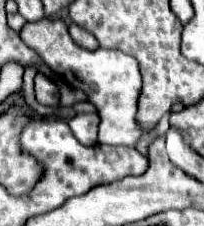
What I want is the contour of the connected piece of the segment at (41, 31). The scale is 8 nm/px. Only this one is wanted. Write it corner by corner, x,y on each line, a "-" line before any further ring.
41,19
35,23
27,23
19,35
31,49
39,53
43,63
55,75
65,79
71,87
81,89
89,97
89,101
97,107
101,115
99,143
135,147
139,139
149,133
137,121
137,101
141,95
141,75
137,59
117,49
99,47
95,51
87,51
79,47
71,39
67,25
61,19

